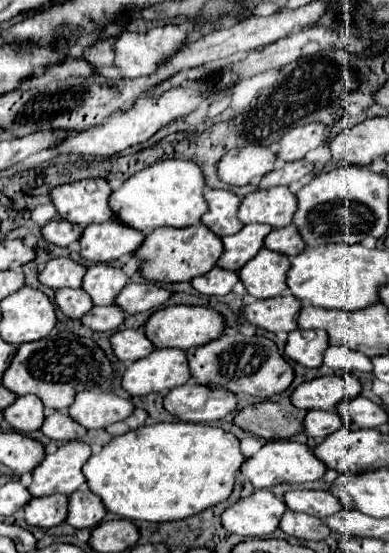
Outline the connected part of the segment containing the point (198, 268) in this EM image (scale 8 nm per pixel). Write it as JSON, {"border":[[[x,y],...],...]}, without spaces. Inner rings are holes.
{"border":[[[191,225],[183,229],[175,227],[159,227],[151,231],[145,243],[135,251],[143,259],[143,277],[155,283],[177,283],[177,281],[191,281],[197,275],[207,273],[215,267],[217,259],[221,257],[223,241],[205,225]]]}

